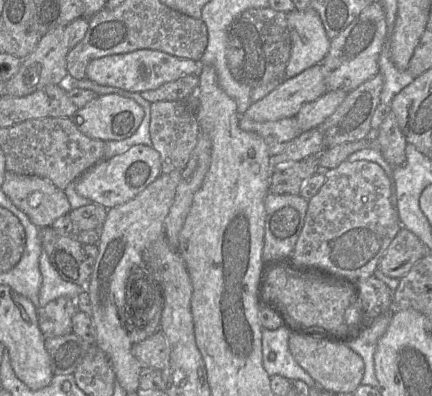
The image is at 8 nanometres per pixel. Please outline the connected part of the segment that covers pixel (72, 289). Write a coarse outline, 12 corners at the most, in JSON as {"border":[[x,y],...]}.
{"border":[[43,248],[40,307],[62,296],[76,301],[85,287],[63,280]]}

